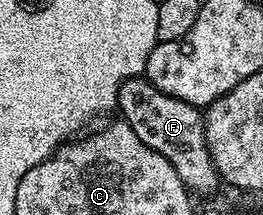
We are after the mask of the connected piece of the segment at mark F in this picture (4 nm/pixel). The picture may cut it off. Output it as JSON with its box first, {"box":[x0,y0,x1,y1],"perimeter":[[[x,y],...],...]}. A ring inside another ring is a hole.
{"box":[116,76,221,194],"perimeter":[[[144,76],[130,78],[121,86],[116,96],[116,108],[124,115],[121,116],[123,123],[128,124],[150,150],[162,154],[162,158],[178,170],[178,178],[182,178],[189,193],[206,194],[221,187],[220,175],[210,158],[201,109],[178,98],[170,98],[170,94],[162,94],[162,90],[155,88]]]}

